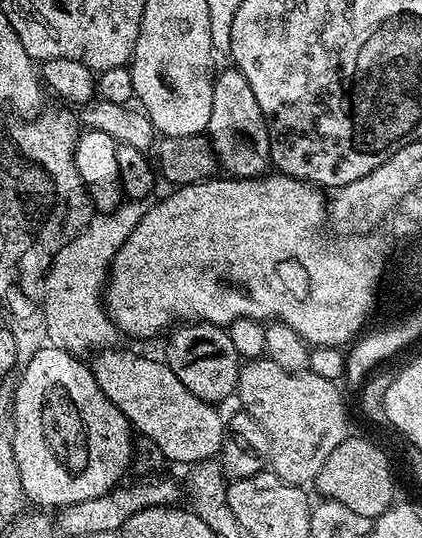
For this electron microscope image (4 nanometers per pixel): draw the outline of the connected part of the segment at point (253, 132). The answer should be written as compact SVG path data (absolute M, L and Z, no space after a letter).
M228 65L224 72L217 74L212 81L210 101L210 121L207 137L216 154L217 164L224 167L229 176L237 179L259 179L269 170L272 154L268 140L268 126L258 109L258 97L242 72Z

